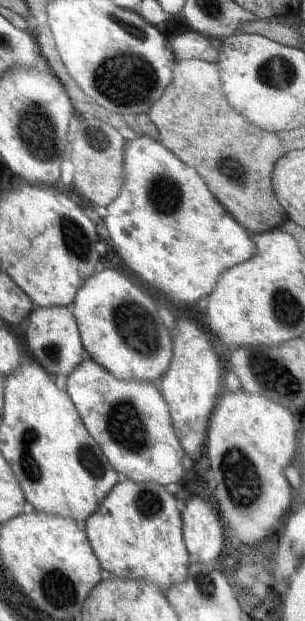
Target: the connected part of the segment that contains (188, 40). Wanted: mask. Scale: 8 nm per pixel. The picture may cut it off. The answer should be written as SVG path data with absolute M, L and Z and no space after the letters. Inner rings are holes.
M192 29L174 37L170 47L178 61L199 59L213 64L218 61L218 50L210 44L208 37Z

